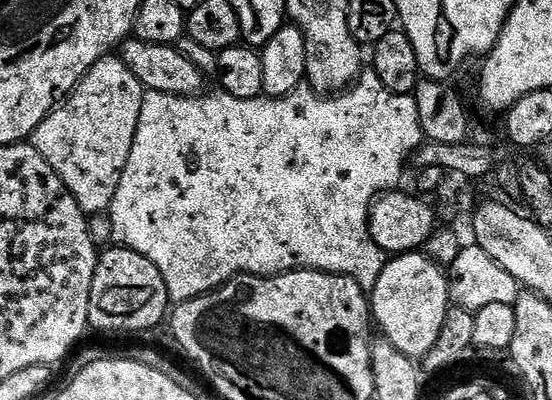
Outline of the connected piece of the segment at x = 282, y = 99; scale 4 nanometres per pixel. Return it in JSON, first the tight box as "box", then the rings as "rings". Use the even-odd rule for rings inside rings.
{"box":[107,81,423,304],"rings":[[[376,81],[358,82],[344,93],[325,94],[316,90],[298,89],[288,95],[240,99],[224,93],[202,94],[200,97],[168,95],[146,90],[141,102],[139,125],[135,129],[135,141],[127,157],[127,165],[121,171],[121,180],[115,189],[115,197],[107,212],[113,235],[118,244],[147,257],[163,277],[167,293],[174,304],[185,303],[197,295],[205,295],[214,287],[220,287],[229,279],[243,275],[280,275],[283,271],[329,271],[332,275],[350,275],[362,288],[371,289],[377,274],[387,262],[379,245],[369,235],[369,209],[378,195],[396,188],[405,167],[405,155],[412,156],[423,143],[419,110],[412,94],[400,95],[388,91]]]}

